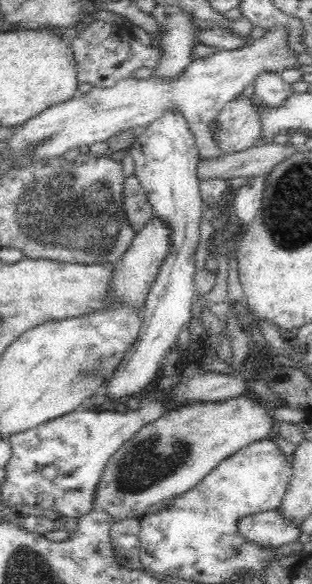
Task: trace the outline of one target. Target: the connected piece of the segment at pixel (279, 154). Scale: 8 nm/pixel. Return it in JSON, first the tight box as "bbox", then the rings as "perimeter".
{"bbox":[196,143,296,182],"perimeter":[[[262,143],[246,150],[233,152],[218,158],[198,158],[196,179],[198,182],[210,179],[250,178],[267,175],[274,165],[296,152],[289,143]]]}

